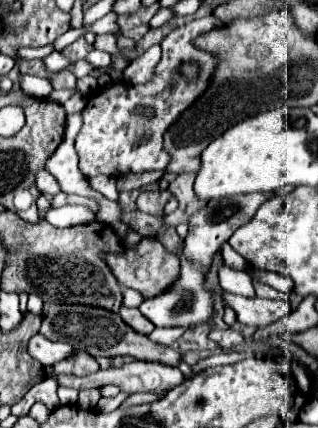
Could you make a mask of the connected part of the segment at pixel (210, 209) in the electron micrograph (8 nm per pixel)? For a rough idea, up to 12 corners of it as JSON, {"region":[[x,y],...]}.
{"region":[[276,192],[220,198],[188,222],[168,292],[140,304],[156,326],[212,316],[204,274],[222,242]]}

